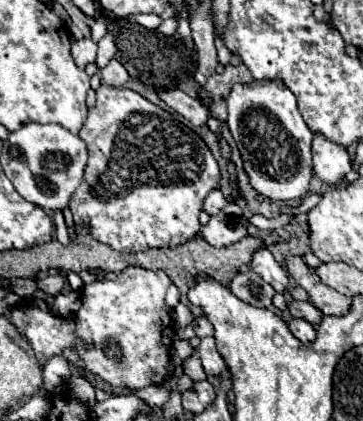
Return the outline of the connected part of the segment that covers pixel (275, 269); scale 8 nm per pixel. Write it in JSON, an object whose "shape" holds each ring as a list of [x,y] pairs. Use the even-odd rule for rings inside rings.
{"shape":[[[260,248],[256,250],[254,258],[252,258],[252,270],[264,278],[276,292],[280,294],[286,294],[288,292],[288,286],[290,286],[290,280],[288,280],[288,274],[286,270],[274,260],[272,252],[268,248]]]}

